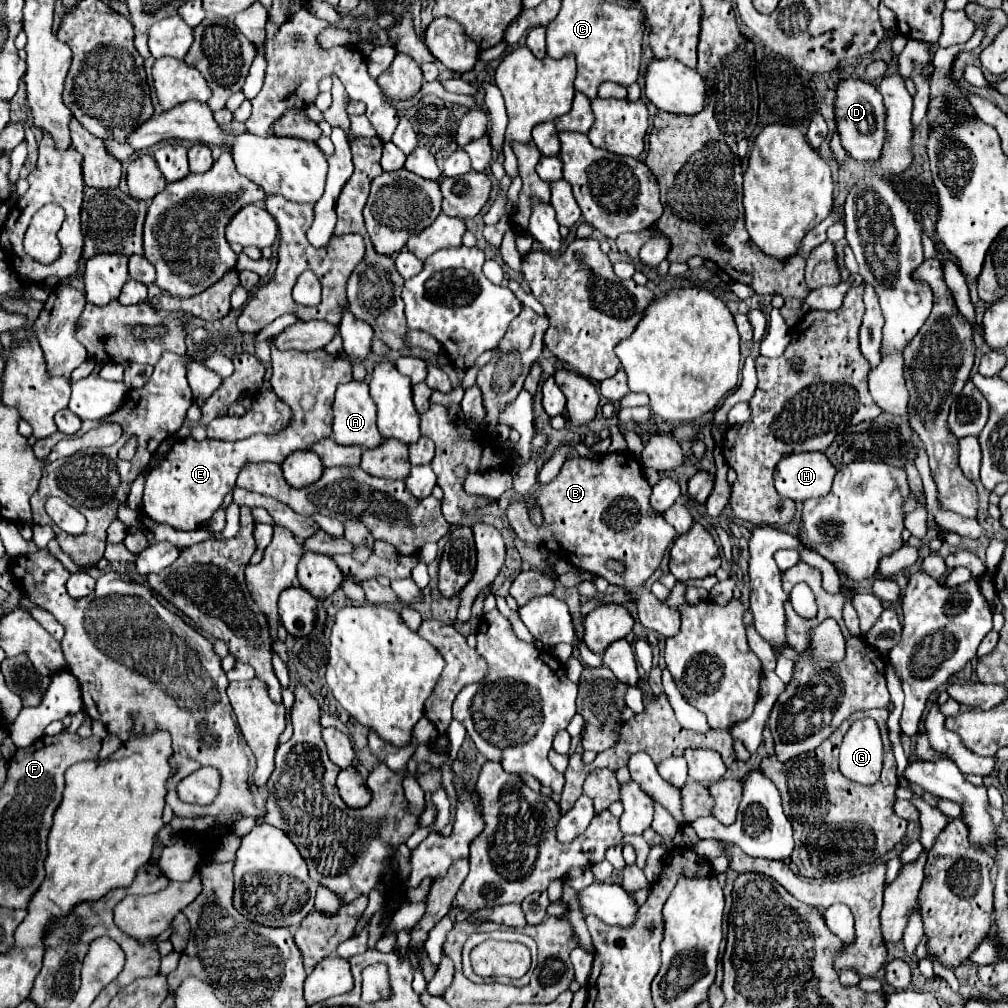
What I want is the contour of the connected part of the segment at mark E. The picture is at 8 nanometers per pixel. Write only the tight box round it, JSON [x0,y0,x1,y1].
[142,338,352,530]

